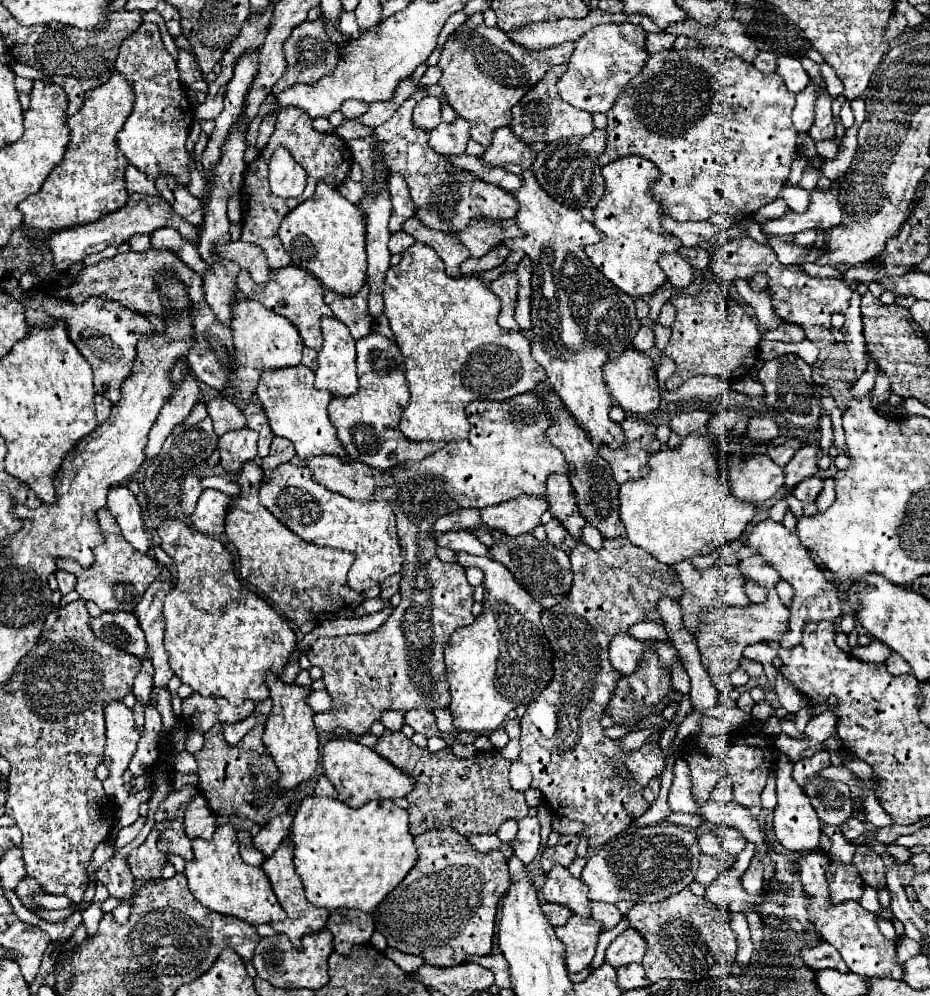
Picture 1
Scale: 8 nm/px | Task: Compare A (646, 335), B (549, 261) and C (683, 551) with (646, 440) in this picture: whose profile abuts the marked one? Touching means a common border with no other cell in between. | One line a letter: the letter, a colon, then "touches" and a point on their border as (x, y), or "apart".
A: apart
B: touches (623, 440)
C: touches (648, 468)

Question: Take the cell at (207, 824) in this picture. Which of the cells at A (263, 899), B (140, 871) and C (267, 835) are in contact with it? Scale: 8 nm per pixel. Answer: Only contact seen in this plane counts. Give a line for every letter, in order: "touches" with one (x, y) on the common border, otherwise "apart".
A: touches (205, 838)
B: apart
C: apart

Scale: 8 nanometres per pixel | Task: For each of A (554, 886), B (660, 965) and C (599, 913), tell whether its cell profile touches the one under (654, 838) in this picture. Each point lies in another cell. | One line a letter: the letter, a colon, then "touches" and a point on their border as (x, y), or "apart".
A: touches (587, 889)
B: touches (662, 900)
C: touches (603, 901)

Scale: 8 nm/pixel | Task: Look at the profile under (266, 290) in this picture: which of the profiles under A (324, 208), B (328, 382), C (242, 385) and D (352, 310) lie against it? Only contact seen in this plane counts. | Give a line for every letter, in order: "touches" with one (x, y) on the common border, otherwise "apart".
A: touches (311, 273)
B: touches (321, 331)
C: touches (281, 315)
D: touches (326, 303)

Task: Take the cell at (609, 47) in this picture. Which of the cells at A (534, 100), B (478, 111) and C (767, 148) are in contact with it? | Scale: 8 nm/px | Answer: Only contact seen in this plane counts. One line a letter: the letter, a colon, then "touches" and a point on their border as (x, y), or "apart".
A: touches (565, 100)
B: touches (571, 52)
C: touches (626, 84)

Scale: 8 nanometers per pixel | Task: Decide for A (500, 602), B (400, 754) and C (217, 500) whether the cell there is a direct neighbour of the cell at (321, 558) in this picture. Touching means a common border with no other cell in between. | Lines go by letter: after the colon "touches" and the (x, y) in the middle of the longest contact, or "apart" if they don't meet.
A: apart
B: apart
C: touches (225, 514)

